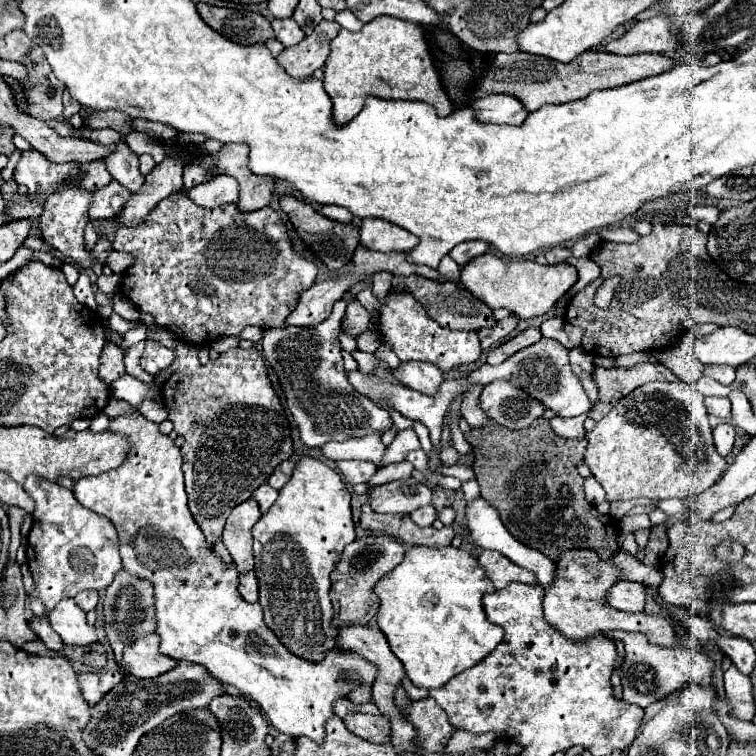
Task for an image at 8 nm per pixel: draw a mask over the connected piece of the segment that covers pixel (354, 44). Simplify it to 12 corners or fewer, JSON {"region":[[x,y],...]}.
{"region":[[377,16],[331,40],[337,124],[371,94],[453,112],[427,30]]}

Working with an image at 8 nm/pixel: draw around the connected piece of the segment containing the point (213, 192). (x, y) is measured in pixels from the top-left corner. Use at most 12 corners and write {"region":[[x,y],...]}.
{"region":[[217,176],[191,190],[191,202],[215,208],[237,200],[237,180]]}

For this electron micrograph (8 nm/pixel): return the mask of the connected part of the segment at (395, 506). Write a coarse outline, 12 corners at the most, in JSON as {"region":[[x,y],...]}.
{"region":[[415,478],[373,488],[377,512],[411,514],[433,506],[433,490]]}

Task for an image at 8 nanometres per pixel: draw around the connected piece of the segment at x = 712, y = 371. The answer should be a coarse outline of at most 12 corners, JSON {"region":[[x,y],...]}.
{"region":[[705,366],[703,374],[731,386],[735,370],[729,366]]}

